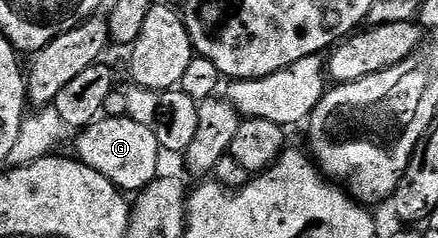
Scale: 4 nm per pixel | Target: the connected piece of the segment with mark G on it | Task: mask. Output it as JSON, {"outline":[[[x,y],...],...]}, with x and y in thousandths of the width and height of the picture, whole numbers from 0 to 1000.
{"outline":[[[288,483],[240,496],[219,504],[178,563],[174,664],[240,735],[279,807],[315,811],[363,735],[363,651],[370,655],[372,630],[352,538]]]}

